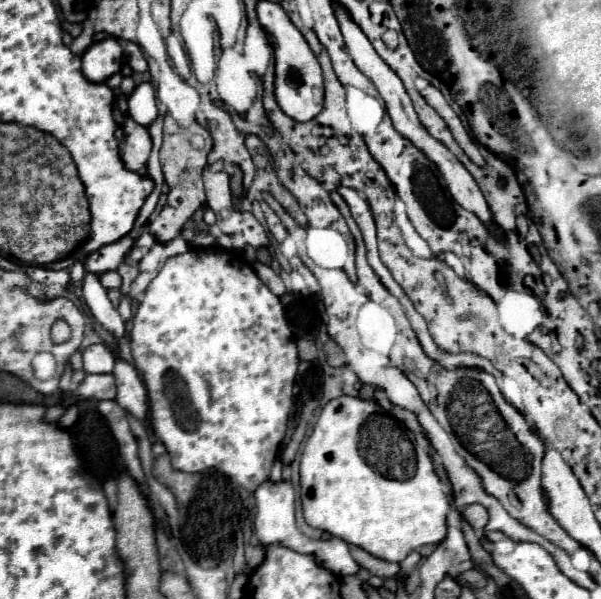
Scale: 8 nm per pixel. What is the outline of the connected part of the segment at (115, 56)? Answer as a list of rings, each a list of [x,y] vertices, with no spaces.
[[[115,37],[93,43],[83,55],[83,75],[93,83],[103,83],[121,69],[123,47]]]

